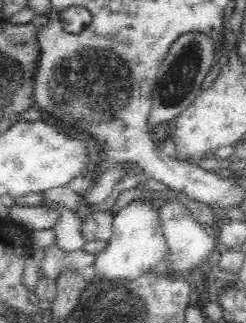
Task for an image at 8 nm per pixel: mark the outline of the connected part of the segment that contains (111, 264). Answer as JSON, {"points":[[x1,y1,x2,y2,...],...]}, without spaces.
{"points":[[132,200,129,205,113,215,111,231,107,247,96,256,93,268,85,275,86,283,94,280,134,281,162,265,163,256,167,255,168,249,160,220,158,220,158,208,142,200]]}

